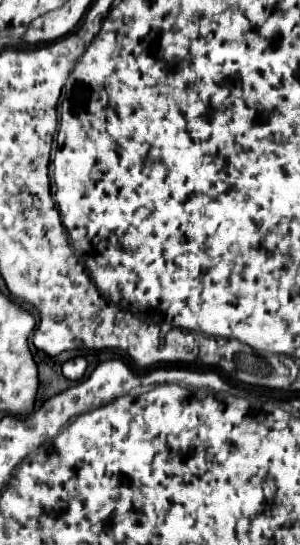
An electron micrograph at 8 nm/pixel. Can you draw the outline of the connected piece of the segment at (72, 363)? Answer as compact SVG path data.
M75 357L63 365L63 375L71 381L79 381L84 377L86 369L87 361L83 357Z

